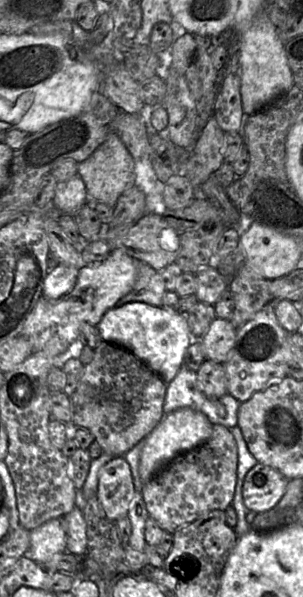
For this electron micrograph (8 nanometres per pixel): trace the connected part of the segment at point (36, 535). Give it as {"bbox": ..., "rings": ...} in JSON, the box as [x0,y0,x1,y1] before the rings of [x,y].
{"bbox":[25,518,66,565],"rings":[[[62,518],[51,519],[30,531],[30,547],[25,556],[45,565],[57,553],[66,551],[66,532]]]}

